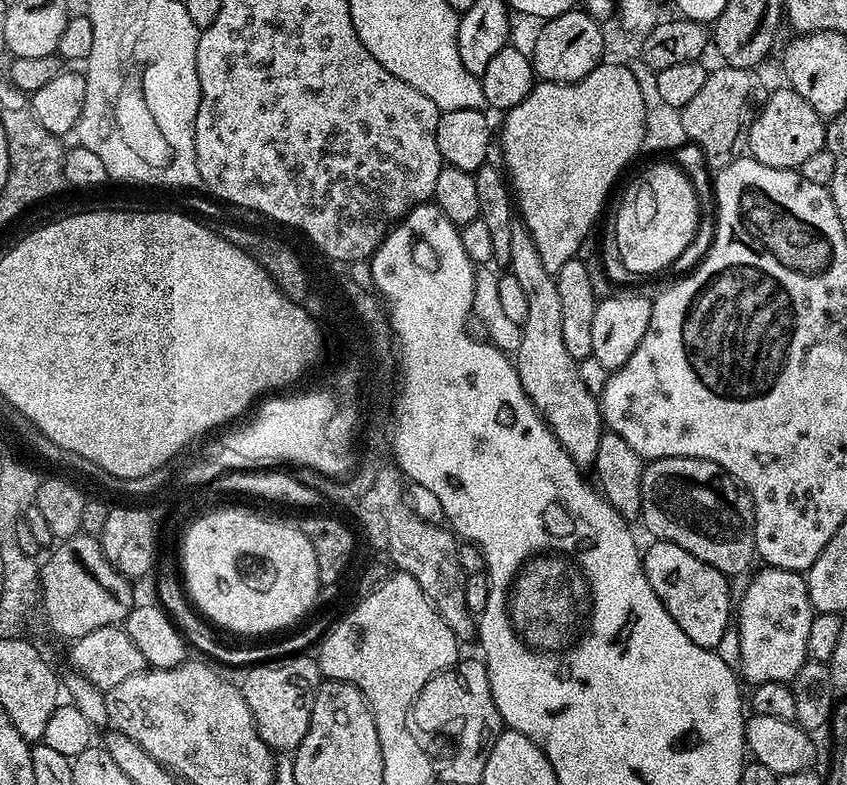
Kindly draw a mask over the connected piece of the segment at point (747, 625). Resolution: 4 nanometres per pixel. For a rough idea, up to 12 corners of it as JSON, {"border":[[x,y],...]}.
{"border":[[761,567],[738,600],[739,669],[788,684],[814,609],[799,572]]}

